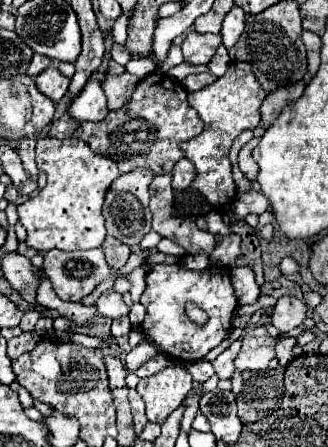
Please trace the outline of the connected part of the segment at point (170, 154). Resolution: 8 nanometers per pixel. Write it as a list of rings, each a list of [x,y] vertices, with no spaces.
[[[152,72],[138,82],[132,100],[128,100],[120,110],[108,112],[100,122],[82,122],[76,128],[74,138],[84,140],[94,152],[114,160],[120,172],[146,168],[158,176],[170,172],[184,156],[178,142],[198,136],[202,128],[196,110],[186,102],[186,88],[182,82],[164,72]]]

